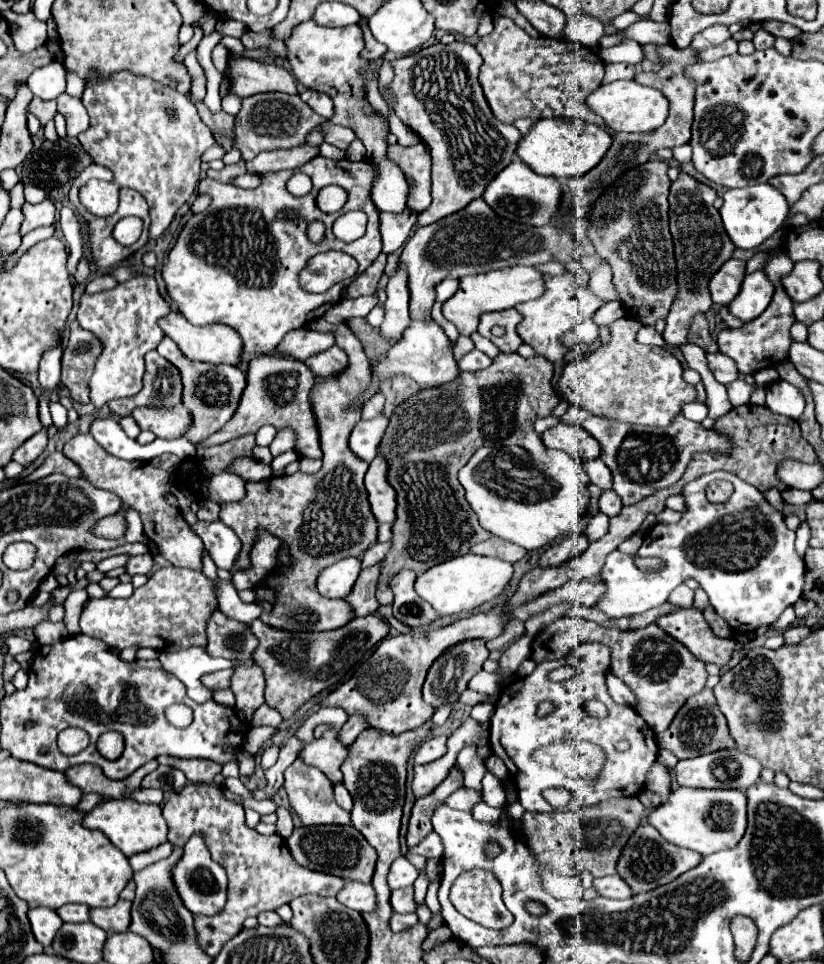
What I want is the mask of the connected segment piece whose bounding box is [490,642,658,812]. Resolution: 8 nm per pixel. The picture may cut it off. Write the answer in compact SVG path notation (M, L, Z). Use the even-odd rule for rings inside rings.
M588 642L588 644L578 644L568 658L562 660L552 660L552 662L540 662L536 670L526 676L526 678L516 678L514 682L506 684L498 696L496 702L496 712L490 718L490 750L498 754L506 768L508 776L518 788L518 802L530 810L530 812L550 812L554 810L542 796L544 788L566 788L570 790L572 798L564 810L578 810L582 806L592 806L596 802L604 802L608 798L630 798L636 796L644 790L646 784L646 774L650 766L658 758L658 746L654 740L654 732L650 726L636 714L634 708L620 706L616 704L606 688L606 674L610 670L610 650L608 646L600 642ZM558 666L574 666L576 674L570 680L564 682L550 682L546 674L552 668ZM586 700L600 700L608 706L610 716L604 720L590 718L584 712L584 702ZM540 702L552 702L554 710L538 718L538 704ZM618 740L628 740L630 750L618 752L614 744ZM560 742L590 742L598 744L606 750L606 764L598 778L594 780L582 780L582 778L572 778L566 776L564 772L556 770L554 766L538 764L532 754L542 748L544 744L560 744Z

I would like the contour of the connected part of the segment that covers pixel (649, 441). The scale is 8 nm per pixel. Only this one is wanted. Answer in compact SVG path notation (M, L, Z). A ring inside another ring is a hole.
M570 406L570 412L560 418L580 426L589 432L600 444L600 460L610 468L614 476L614 490L622 498L624 504L636 504L656 490L668 488L676 484L688 462L696 452L718 452L730 454L730 438L718 434L716 430L708 430L698 422L692 422L684 416L676 416L668 428L634 428L628 430L628 424L616 422L610 418L598 418L580 410L578 406Z

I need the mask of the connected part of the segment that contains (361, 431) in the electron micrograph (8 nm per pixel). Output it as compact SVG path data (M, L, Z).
M376 416L372 420L362 420L350 434L350 448L352 452L366 460L372 462L378 454L380 438L384 436L384 430L388 428L388 416Z

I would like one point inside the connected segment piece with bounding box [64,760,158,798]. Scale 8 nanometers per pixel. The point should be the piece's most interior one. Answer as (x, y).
(88, 777)

